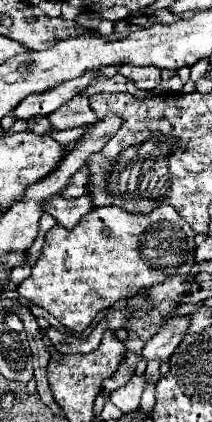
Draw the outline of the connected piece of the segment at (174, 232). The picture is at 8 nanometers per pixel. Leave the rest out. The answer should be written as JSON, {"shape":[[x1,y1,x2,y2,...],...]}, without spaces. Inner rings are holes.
{"shape":[[162,205,150,215,124,213,116,207,94,207,74,229,56,225,46,233,44,249,32,267,30,277,26,277,16,287,16,291,32,305,38,305,54,315,66,329,82,333,98,311,114,305,122,297,136,295,136,291,142,287,146,289,150,285,162,283,172,273,176,273,176,267,180,265,192,265,194,249,194,233,190,225,184,223,170,205]]}

